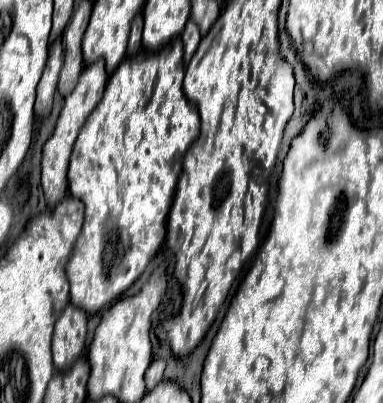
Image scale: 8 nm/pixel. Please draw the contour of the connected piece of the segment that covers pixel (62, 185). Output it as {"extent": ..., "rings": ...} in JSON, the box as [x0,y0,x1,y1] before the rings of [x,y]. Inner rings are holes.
{"extent":[42,60,108,208],"rings":[[[96,60],[94,64],[84,68],[84,72],[78,78],[76,88],[64,100],[62,112],[58,116],[58,122],[56,122],[56,128],[54,128],[50,140],[44,144],[42,188],[44,188],[44,196],[46,196],[46,202],[48,202],[50,208],[54,208],[66,196],[66,170],[68,170],[68,158],[70,158],[70,152],[72,152],[72,144],[74,144],[74,140],[78,136],[80,126],[88,118],[88,114],[94,110],[94,106],[100,102],[104,86],[106,86],[106,80],[108,80],[108,74],[104,70],[104,60]]]}

